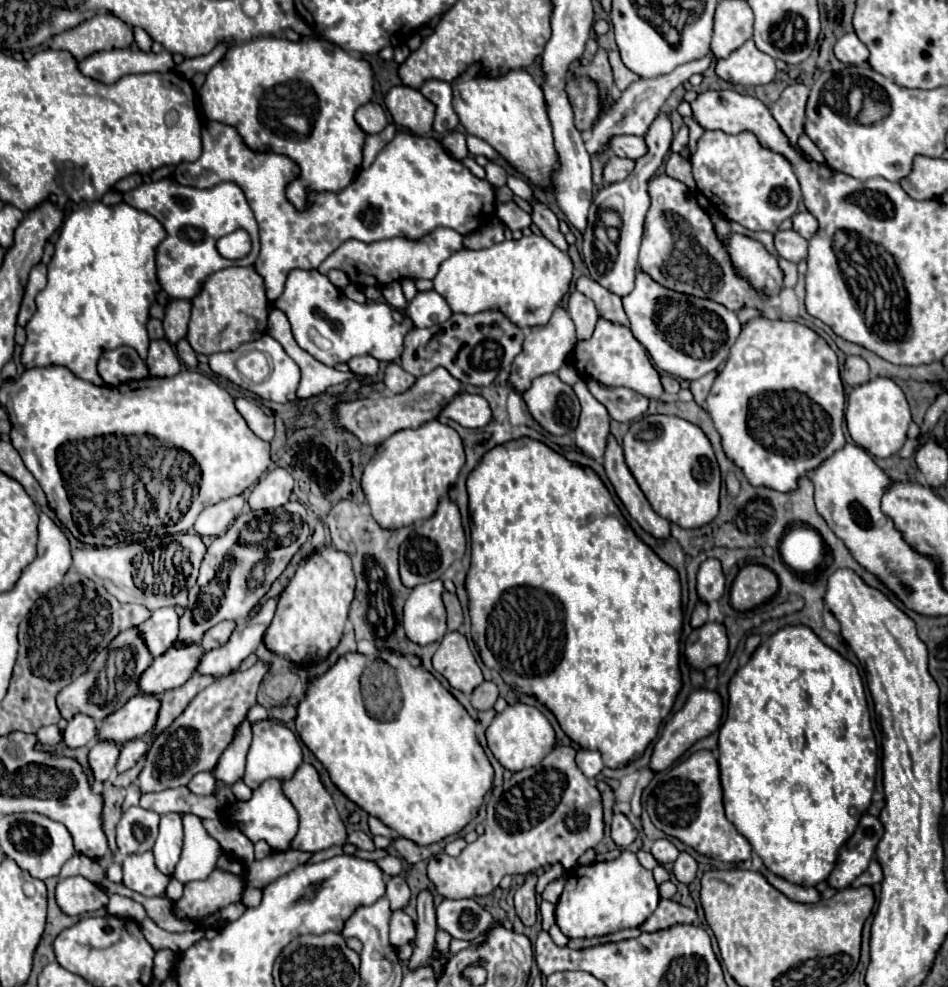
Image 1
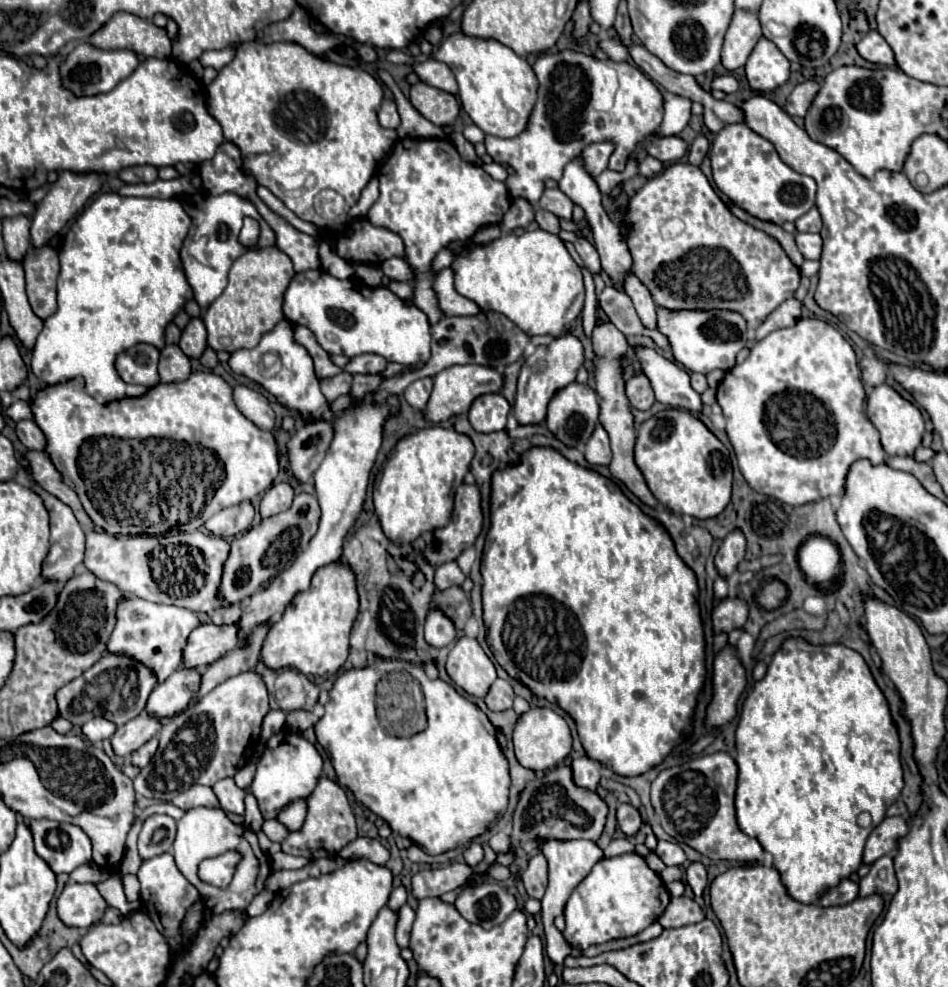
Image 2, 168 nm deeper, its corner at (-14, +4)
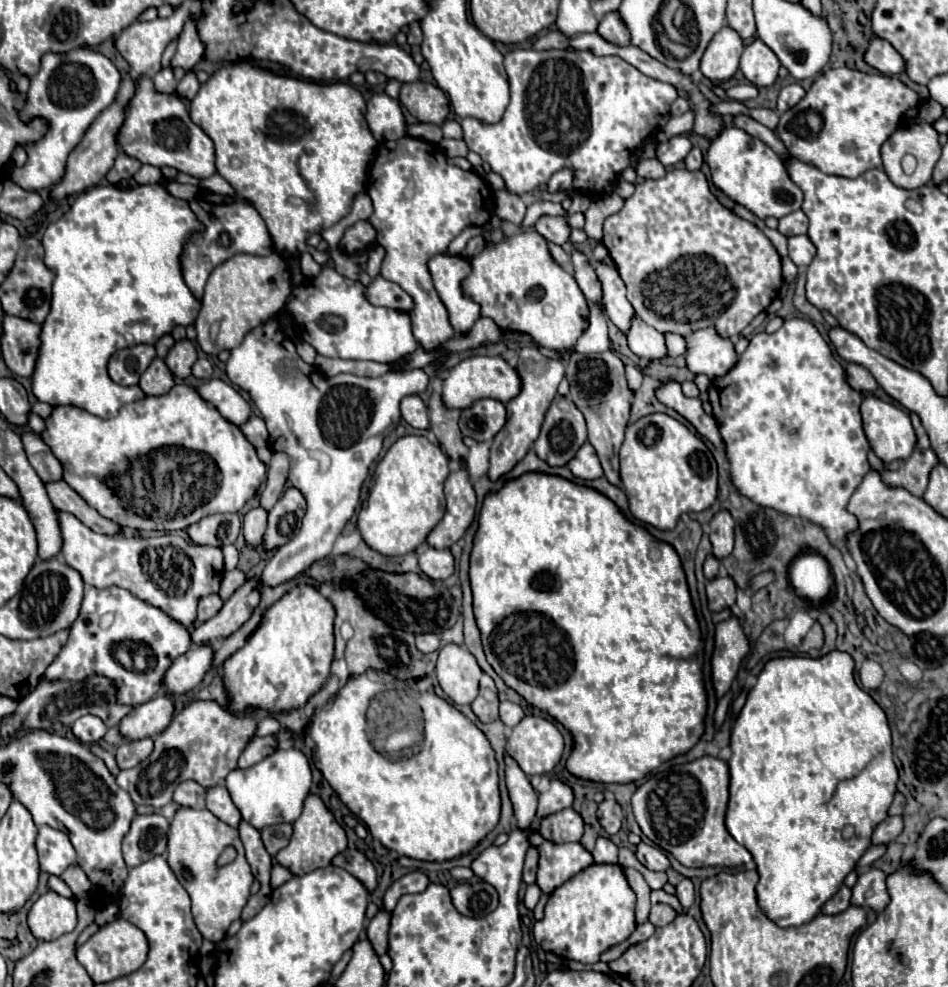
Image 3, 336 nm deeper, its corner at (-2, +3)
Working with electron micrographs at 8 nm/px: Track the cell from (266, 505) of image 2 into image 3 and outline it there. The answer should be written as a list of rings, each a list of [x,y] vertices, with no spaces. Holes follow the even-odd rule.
[[[254,507],[244,515],[244,537],[250,547],[260,547],[262,535],[268,525],[268,511],[264,507]]]

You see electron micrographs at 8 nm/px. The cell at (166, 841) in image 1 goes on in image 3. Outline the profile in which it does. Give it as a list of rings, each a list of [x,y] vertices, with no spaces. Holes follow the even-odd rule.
[[[180,807],[170,823],[168,865],[192,899],[192,915],[194,915],[196,927],[202,933],[202,937],[210,939],[214,943],[224,939],[230,923],[240,917],[240,913],[250,897],[250,885],[254,881],[252,869],[244,857],[242,841],[240,841],[240,837],[236,837],[236,829],[222,823],[208,809]],[[228,845],[236,847],[236,851],[238,851],[236,865],[230,865],[230,871],[220,871],[216,867],[216,859]],[[184,869],[194,873],[192,881],[184,879],[184,875],[182,875]]]

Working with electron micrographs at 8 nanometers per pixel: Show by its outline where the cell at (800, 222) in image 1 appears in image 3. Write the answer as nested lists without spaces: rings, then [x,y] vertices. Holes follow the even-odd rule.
[[[794,211],[786,217],[780,219],[780,225],[778,225],[778,231],[786,237],[792,237],[792,235],[800,235],[800,233],[806,233],[808,231],[808,217],[804,211]]]

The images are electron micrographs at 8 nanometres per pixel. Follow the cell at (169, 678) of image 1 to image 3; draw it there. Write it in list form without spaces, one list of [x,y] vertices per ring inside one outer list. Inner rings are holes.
[[[252,577],[250,581],[246,581],[246,583],[224,603],[222,611],[220,611],[214,619],[208,619],[206,623],[194,627],[194,629],[190,631],[192,645],[214,645],[218,639],[226,639],[226,637],[230,637],[234,631],[238,631],[238,629],[250,619],[254,607],[256,607],[258,601],[260,601],[260,593],[256,591],[256,585],[258,585],[258,583],[260,583],[258,577]]]

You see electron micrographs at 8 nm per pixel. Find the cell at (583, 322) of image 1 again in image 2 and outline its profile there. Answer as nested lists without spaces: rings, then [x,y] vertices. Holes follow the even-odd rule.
[[[600,324],[592,332],[592,346],[594,346],[594,382],[596,382],[596,394],[600,398],[600,424],[610,436],[612,444],[612,462],[610,462],[610,474],[618,478],[620,482],[626,484],[626,488],[638,496],[644,504],[656,506],[656,498],[648,490],[642,472],[638,470],[634,462],[634,440],[636,440],[636,430],[634,430],[634,416],[630,412],[630,402],[624,392],[624,356],[628,352],[628,342],[626,336],[614,326],[614,324]]]

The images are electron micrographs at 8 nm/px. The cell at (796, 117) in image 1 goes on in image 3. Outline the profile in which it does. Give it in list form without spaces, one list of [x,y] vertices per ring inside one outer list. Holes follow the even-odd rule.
[[[798,83],[782,87],[780,95],[778,95],[778,113],[786,113],[788,109],[792,109],[804,97],[804,93],[806,91]]]

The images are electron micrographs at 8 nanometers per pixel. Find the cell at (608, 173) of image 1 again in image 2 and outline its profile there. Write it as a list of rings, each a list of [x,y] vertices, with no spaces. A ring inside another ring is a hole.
[[[646,156],[646,158],[638,164],[638,170],[640,170],[642,176],[652,178],[652,176],[656,176],[656,174],[660,174],[660,172],[664,170],[664,164],[662,164],[660,160],[652,158],[652,156]]]

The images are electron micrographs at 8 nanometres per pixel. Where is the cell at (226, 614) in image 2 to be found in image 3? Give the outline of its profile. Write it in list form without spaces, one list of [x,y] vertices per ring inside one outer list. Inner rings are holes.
[[[208,595],[208,597],[202,597],[200,603],[198,603],[198,621],[204,623],[208,619],[212,619],[220,609],[222,609],[222,599],[218,595]]]

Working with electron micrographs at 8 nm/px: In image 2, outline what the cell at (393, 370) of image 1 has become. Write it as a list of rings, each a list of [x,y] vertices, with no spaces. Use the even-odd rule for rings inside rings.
[[[420,378],[420,380],[414,380],[406,390],[404,390],[404,398],[406,402],[416,408],[416,410],[424,410],[426,408],[426,402],[430,398],[430,392],[432,392],[432,378]]]

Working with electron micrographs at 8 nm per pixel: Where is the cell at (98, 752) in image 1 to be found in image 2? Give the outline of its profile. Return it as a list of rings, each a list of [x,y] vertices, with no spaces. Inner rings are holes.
[[[142,712],[138,718],[132,718],[124,726],[120,726],[112,736],[112,748],[118,756],[130,756],[136,748],[140,748],[144,742],[154,738],[162,728],[160,718],[154,718],[154,714]]]

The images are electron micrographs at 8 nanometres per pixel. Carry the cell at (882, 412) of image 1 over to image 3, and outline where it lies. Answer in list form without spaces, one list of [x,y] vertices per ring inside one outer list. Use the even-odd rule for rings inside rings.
[[[868,395],[860,405],[860,413],[870,447],[884,463],[908,459],[912,455],[916,435],[906,411]]]

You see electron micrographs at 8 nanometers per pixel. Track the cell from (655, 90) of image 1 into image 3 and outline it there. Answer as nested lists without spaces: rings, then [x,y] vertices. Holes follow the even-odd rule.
[[[560,169],[558,173],[554,173],[548,181],[548,193],[562,193],[562,191],[568,191],[572,185],[574,185],[574,179],[576,179],[576,173],[572,169]]]

